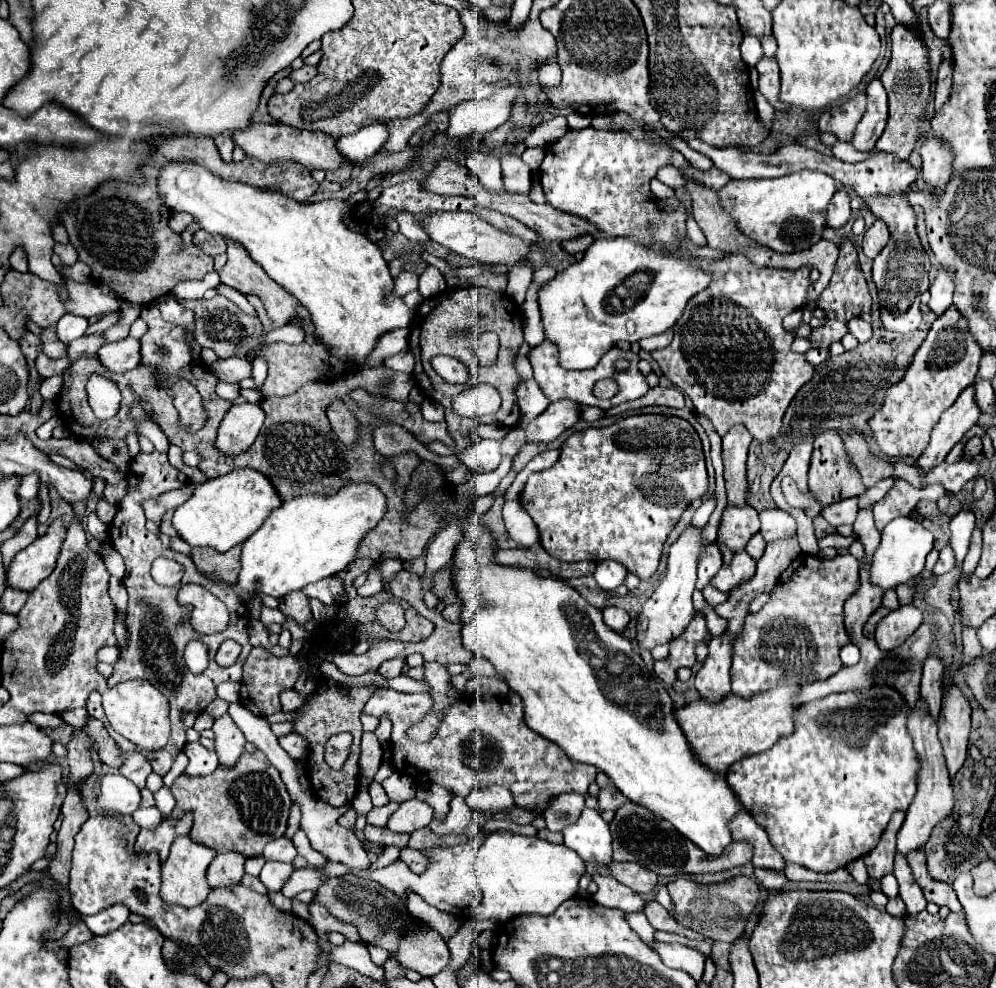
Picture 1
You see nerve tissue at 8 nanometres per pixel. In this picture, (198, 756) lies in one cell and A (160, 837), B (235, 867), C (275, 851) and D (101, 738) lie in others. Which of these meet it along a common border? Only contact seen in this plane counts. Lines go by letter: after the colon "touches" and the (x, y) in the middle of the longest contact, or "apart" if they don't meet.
A: apart
B: apart
C: apart
D: apart

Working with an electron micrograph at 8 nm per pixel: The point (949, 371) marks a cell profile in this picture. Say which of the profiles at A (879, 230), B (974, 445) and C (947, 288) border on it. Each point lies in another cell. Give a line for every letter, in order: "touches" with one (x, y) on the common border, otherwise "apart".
A: apart
B: apart
C: touches (945, 310)

